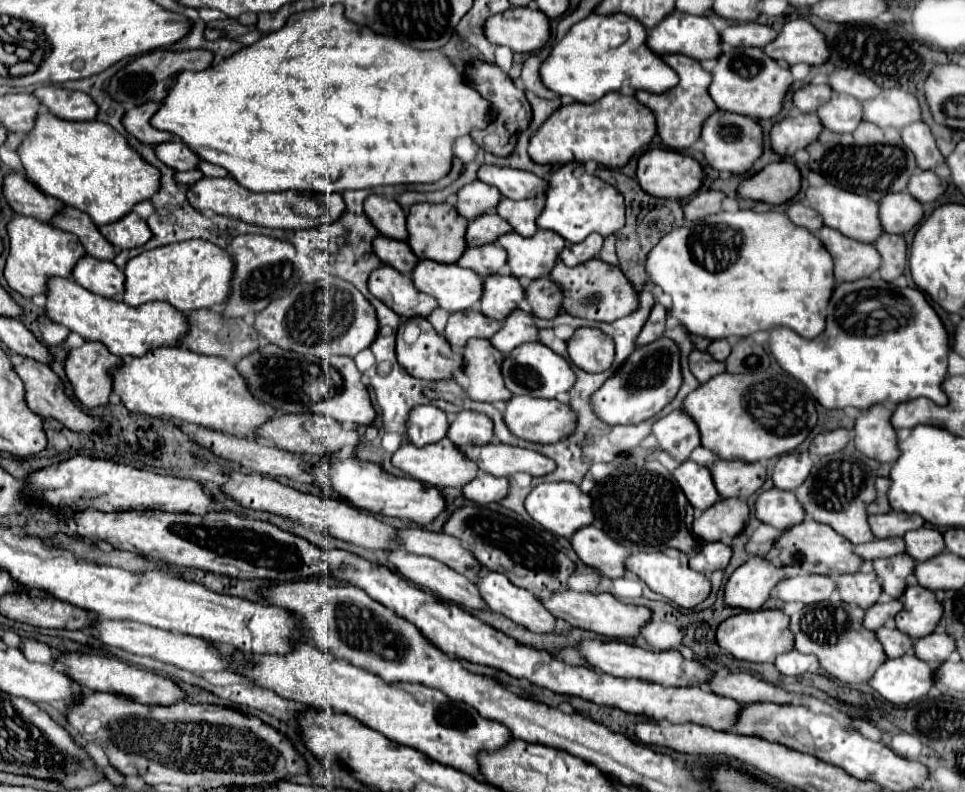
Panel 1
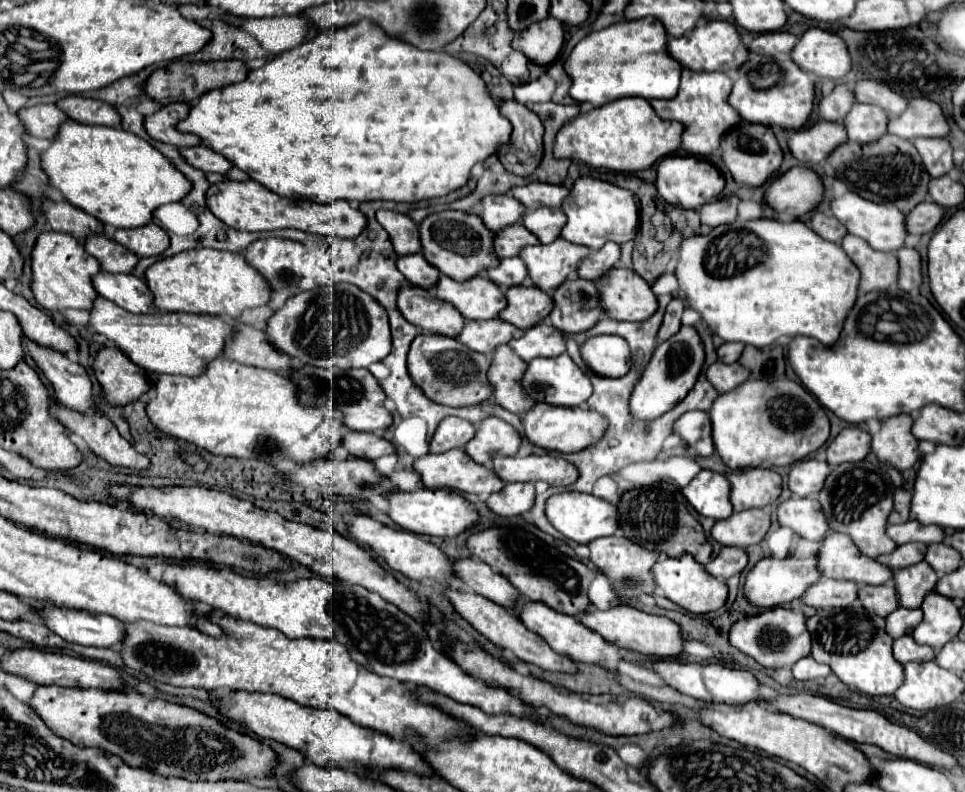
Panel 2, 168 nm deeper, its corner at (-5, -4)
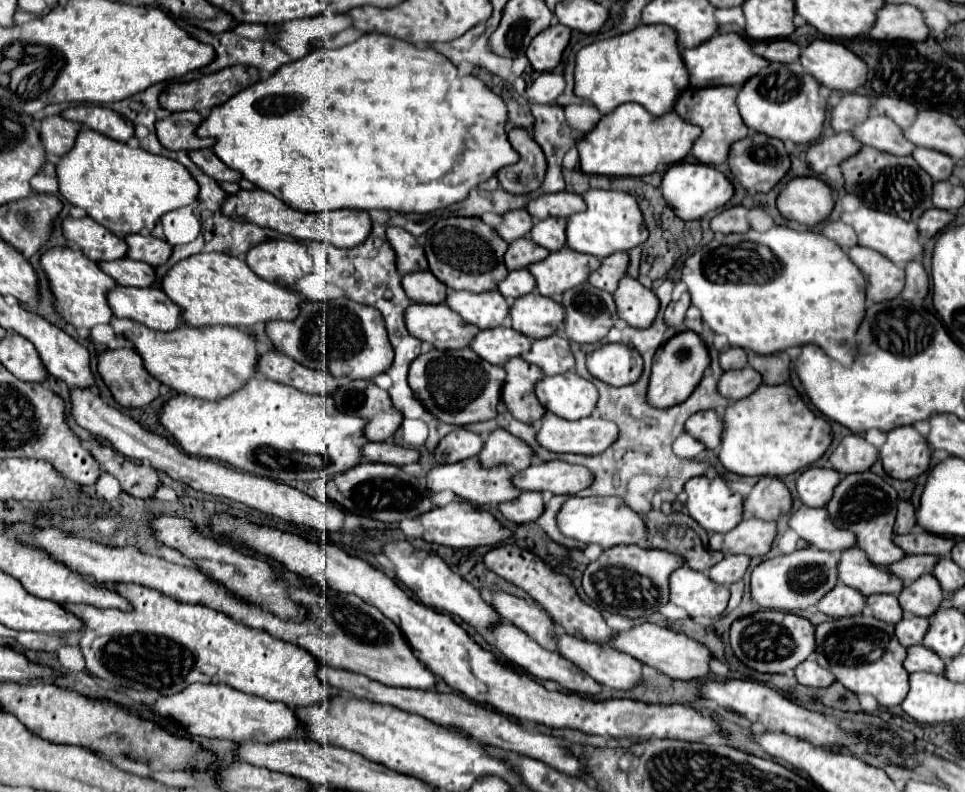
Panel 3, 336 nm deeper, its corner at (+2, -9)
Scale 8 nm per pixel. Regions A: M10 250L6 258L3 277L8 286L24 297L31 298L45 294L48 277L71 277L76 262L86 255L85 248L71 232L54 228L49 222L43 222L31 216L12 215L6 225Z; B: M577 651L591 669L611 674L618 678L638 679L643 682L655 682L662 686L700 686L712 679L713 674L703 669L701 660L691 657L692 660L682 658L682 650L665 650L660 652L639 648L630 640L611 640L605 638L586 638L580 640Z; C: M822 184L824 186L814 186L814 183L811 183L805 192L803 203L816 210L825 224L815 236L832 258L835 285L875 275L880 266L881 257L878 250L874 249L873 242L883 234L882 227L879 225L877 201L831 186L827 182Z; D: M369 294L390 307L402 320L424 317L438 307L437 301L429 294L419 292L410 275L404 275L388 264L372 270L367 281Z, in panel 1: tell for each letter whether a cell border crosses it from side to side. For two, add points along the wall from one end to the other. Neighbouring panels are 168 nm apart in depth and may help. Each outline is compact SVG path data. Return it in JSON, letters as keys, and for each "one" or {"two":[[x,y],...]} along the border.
{"A":"one","B":"one","C":{"two":[[825,225],[833,227],[854,239],[872,243]]},"D":"one"}

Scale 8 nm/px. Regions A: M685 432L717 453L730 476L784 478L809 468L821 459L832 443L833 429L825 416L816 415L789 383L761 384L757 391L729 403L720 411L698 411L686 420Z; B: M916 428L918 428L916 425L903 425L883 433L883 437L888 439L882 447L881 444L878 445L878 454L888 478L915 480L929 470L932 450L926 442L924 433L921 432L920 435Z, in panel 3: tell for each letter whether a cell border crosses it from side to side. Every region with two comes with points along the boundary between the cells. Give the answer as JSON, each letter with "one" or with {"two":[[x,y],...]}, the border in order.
{"A":{"two":[[721,413],[722,429],[719,447],[716,452]]},"B":"one"}

